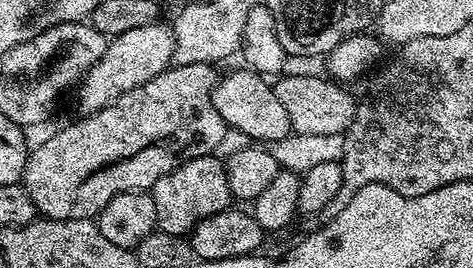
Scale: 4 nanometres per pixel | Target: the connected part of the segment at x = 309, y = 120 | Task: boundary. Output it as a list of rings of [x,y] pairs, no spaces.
[[[288,75],[275,80],[274,86],[278,101],[282,101],[282,109],[286,109],[289,128],[297,135],[343,135],[354,121],[358,99],[347,91],[343,82],[320,75]]]

